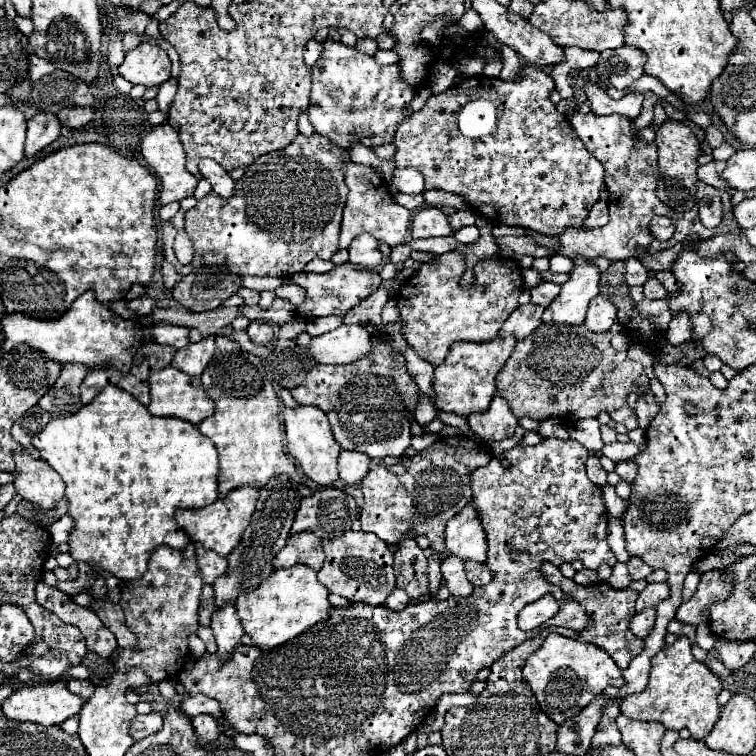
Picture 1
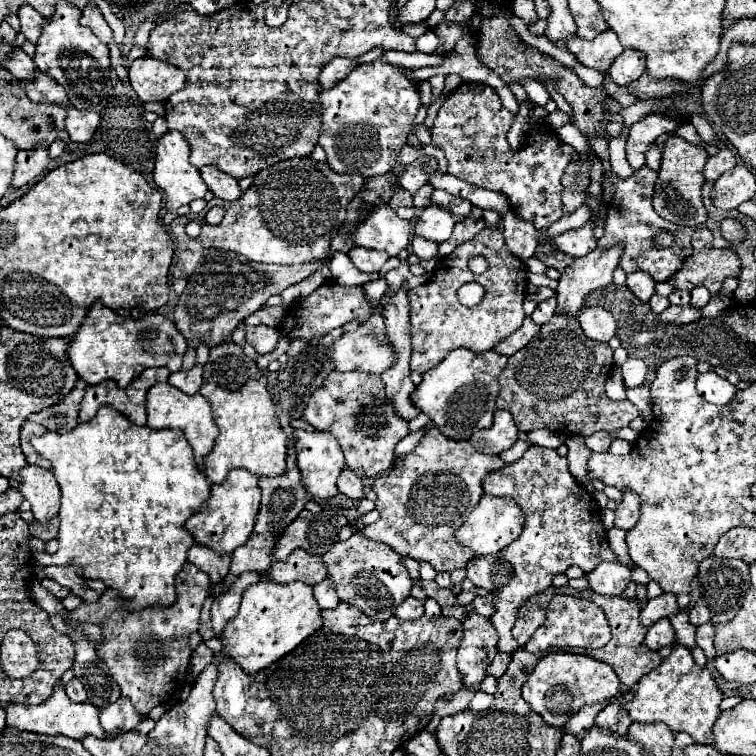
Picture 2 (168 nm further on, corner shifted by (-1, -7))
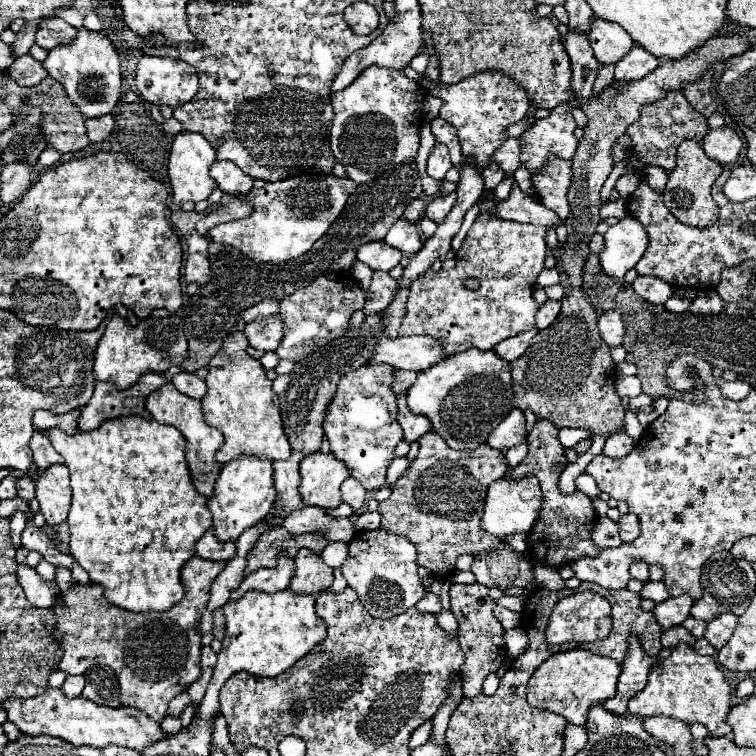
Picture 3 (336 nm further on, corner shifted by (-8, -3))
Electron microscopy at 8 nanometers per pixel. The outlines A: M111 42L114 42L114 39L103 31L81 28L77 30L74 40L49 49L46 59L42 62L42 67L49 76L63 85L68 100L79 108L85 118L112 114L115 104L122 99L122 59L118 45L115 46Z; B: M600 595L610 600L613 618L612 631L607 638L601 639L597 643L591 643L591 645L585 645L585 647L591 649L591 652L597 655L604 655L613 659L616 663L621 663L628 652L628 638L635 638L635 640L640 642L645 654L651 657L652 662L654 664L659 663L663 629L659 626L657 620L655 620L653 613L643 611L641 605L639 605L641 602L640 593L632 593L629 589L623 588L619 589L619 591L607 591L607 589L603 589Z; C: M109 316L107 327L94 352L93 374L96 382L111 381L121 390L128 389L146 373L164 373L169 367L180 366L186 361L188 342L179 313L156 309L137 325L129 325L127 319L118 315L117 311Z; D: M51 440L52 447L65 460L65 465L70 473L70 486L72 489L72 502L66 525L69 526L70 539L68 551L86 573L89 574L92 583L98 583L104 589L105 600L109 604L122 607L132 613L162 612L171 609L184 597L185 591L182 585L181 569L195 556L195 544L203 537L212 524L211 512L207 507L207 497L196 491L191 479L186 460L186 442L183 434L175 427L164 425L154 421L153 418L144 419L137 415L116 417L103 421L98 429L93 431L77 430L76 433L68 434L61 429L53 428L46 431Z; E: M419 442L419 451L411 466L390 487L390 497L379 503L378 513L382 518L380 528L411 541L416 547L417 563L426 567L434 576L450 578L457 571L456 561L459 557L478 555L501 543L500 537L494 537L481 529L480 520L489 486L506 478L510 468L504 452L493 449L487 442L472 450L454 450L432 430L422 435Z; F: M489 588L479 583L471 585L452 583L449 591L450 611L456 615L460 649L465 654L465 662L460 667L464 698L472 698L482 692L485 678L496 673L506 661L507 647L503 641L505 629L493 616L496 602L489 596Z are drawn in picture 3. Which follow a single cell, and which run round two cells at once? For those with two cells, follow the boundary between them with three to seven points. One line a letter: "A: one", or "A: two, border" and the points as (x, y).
A: one
B: one
C: one
D: one
E: one
F: one

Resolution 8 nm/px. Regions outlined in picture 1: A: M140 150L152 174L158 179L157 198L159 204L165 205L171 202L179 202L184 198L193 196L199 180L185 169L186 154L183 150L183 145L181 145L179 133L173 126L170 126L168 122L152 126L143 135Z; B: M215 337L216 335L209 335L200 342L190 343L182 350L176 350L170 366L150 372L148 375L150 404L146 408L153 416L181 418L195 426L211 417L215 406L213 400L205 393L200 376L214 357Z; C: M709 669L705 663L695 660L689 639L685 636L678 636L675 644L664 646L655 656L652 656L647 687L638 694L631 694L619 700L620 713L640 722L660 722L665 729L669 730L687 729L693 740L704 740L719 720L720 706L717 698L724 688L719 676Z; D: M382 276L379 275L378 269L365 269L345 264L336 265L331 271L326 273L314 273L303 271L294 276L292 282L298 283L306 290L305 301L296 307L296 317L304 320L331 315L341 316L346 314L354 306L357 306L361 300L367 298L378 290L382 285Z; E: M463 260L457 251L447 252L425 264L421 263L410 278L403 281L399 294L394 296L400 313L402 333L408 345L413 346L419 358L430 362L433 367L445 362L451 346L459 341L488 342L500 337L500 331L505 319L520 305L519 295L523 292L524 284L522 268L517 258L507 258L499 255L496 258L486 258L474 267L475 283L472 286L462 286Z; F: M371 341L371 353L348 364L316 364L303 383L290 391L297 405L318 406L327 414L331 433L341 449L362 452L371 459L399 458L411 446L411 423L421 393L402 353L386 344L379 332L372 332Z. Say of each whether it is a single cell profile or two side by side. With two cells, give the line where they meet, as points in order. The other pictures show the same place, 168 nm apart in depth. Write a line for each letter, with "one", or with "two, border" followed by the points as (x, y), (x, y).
A: one
B: two, border (171, 365), (191, 375), (199, 376)
C: one
D: one
E: one
F: one

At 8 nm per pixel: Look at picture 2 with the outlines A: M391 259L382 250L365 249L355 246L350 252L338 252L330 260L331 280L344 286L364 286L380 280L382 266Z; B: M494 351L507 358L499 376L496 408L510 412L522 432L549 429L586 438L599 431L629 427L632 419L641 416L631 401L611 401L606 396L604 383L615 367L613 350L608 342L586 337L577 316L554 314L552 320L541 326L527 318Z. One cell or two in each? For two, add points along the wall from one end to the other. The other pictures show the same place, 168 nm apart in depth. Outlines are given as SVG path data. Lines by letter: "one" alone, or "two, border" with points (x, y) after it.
A: two, border (348, 254), (347, 256), (358, 269), (364, 272), (379, 272)
B: two, border (540, 326), (539, 331), (523, 347), (507, 358)

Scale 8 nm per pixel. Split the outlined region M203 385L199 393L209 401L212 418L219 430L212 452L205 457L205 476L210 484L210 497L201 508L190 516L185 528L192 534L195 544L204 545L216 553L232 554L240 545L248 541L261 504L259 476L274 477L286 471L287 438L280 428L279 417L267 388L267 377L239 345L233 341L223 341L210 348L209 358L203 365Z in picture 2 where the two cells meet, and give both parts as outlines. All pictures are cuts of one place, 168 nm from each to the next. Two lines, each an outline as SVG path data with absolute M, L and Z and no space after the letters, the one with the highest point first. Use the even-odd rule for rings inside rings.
M223 341L210 348L209 358L203 365L203 385L199 393L209 401L212 418L219 430L212 452L205 457L205 476L209 484L220 484L229 471L236 468L246 469L257 476L274 477L286 471L287 438L280 428L279 417L275 413L274 403L267 388L267 377L239 345L233 341Z
M236 468L229 471L220 484L210 484L210 497L201 508L190 516L185 528L192 534L195 544L204 545L216 553L232 554L240 545L248 541L261 504L259 476L246 469Z

